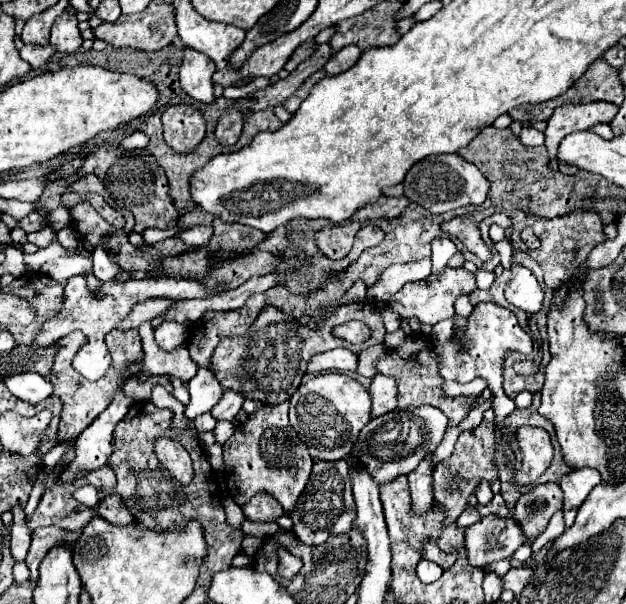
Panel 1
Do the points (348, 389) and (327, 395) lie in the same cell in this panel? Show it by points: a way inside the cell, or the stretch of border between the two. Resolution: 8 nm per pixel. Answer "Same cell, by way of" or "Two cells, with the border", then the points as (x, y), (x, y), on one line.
Same cell, by way of (348, 395)

